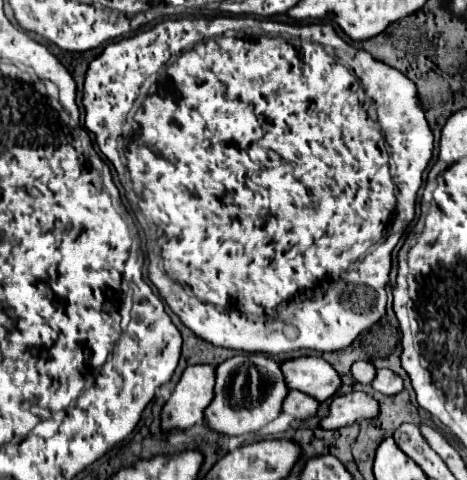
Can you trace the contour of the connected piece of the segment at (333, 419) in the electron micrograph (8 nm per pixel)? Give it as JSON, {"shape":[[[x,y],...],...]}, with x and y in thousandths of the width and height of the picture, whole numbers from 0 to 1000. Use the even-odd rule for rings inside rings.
{"shape":[[[754,817],[741,825],[719,825],[707,842],[702,863],[685,875],[685,892],[719,896],[749,888],[771,871],[809,867],[809,838],[784,817]]]}

